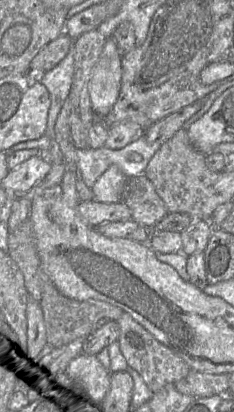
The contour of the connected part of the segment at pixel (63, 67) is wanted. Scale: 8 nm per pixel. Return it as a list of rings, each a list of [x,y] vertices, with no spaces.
[[[74,48],[51,70],[45,72],[41,84],[47,89],[50,107],[45,135],[53,140],[55,124],[61,107],[68,97],[74,72]]]

